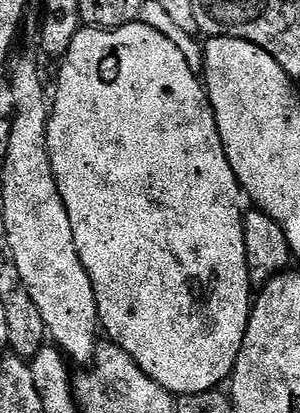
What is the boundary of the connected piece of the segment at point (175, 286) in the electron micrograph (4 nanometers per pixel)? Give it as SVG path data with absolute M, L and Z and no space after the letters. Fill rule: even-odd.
M140 20L132 21L129 25L124 25L118 29L98 29L96 27L81 27L77 34L70 36L70 46L64 56L60 58L61 66L57 69L57 86L51 89L51 104L47 109L47 120L45 122L45 152L49 154L49 171L53 174L53 182L57 187L57 194L61 197L61 202L65 206L67 215L69 216L69 227L73 232L73 246L77 252L77 257L81 260L81 266L85 268L89 282L93 288L93 302L97 304L97 320L100 328L103 330L110 342L118 345L124 353L129 355L131 359L148 375L151 379L155 379L155 383L162 385L165 390L174 395L188 395L191 393L207 393L217 381L217 368L226 361L230 356L231 350L238 344L239 334L243 329L243 314L247 309L247 302L250 300L249 285L251 286L251 274L249 265L245 261L245 244L243 243L243 231L241 223L242 214L237 214L237 209L233 206L233 197L229 192L235 189L237 185L237 177L233 173L225 159L225 150L221 147L221 142L215 136L215 126L213 123L213 115L207 104L206 94L203 92L203 85L200 80L193 78L193 73L189 70L189 65L185 62L185 57L181 54L181 49L168 37L165 33L160 33L157 29L152 29L149 25L141 25Z

